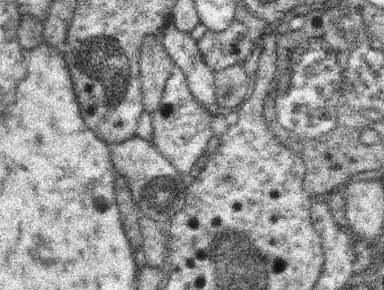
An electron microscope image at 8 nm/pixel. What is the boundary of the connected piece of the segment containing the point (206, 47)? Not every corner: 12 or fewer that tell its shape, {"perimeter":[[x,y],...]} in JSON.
{"perimeter":[[233,20],[223,32],[205,30],[197,46],[219,72],[251,56],[255,42]]}

